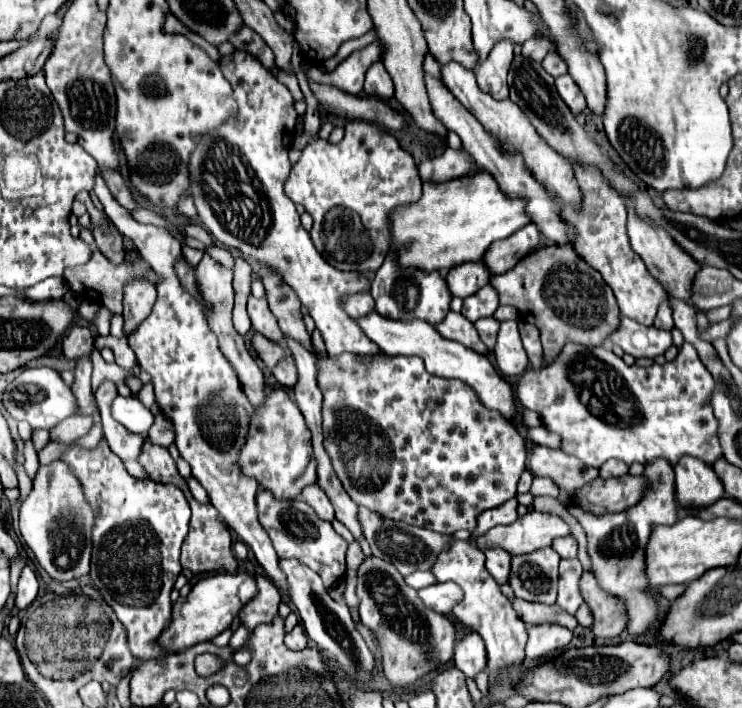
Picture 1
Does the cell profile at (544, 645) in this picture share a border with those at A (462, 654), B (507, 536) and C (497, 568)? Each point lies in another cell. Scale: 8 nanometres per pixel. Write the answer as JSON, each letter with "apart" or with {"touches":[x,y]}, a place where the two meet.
{"A":"apart","B":"apart","C":"apart"}

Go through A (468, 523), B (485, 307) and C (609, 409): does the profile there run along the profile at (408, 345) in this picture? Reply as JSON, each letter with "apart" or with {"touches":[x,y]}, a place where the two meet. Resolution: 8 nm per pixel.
{"A":{"touches":[450,378]},"B":"apart","C":{"touches":[515,396]}}

